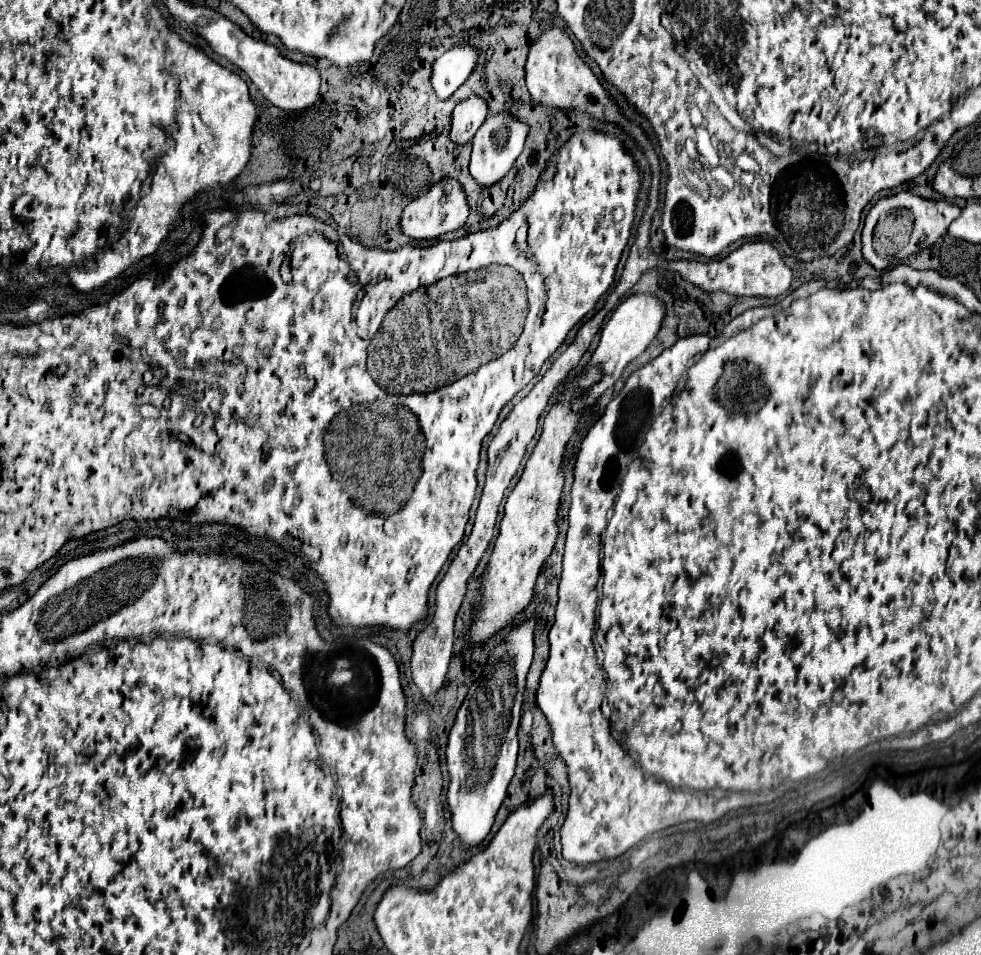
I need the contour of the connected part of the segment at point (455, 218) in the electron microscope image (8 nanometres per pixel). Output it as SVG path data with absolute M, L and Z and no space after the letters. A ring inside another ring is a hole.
M444 180L434 184L434 188L430 188L424 196L416 198L406 206L402 214L402 232L410 234L410 238L420 238L420 240L438 238L446 232L452 232L464 226L468 214L470 214L470 206L462 184L458 180Z

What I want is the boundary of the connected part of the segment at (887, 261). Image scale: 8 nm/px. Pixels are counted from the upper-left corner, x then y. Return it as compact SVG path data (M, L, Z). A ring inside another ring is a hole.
M902 190L894 196L886 196L878 200L866 216L866 224L862 230L862 254L876 268L892 268L902 262L902 258L936 244L938 238L946 234L946 228L952 224L956 216L960 216L962 208L948 200L928 200L910 190Z

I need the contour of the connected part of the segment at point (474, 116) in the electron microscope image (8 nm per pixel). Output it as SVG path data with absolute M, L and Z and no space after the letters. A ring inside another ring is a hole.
M470 96L456 104L452 114L450 138L458 144L466 144L474 138L474 132L488 116L488 102L480 96Z

